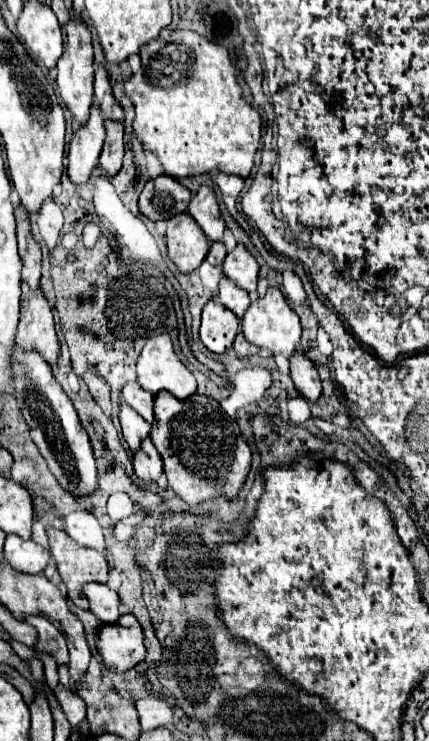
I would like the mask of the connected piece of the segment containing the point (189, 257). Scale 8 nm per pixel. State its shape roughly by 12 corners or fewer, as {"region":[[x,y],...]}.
{"region":[[189,212],[167,226],[169,258],[193,272],[209,240]]}

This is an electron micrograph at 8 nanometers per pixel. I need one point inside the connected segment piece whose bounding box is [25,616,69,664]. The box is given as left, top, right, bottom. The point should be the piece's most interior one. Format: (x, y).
(50, 639)

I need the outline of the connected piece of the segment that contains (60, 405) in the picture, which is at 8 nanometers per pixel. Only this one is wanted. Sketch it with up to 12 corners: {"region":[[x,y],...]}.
{"region":[[13,348],[13,396],[49,470],[97,486],[89,436],[43,356]]}

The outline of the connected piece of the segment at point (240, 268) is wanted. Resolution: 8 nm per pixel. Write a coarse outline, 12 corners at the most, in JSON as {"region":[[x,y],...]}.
{"region":[[243,244],[223,260],[237,286],[255,292],[259,264]]}

